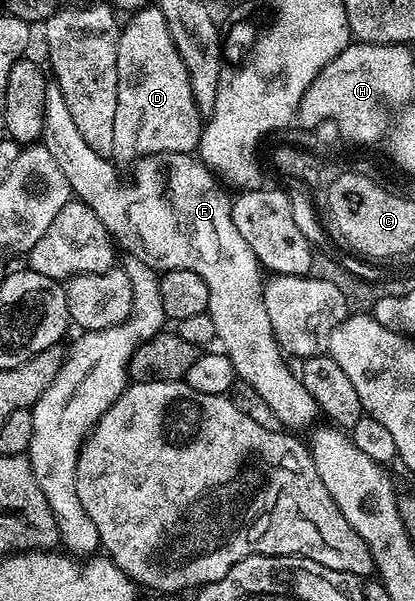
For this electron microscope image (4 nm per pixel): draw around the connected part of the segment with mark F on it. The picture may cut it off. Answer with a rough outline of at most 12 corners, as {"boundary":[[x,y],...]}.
{"boundary":[[44,90],[40,143],[115,245],[192,270],[235,377],[283,429],[319,419],[264,310],[231,193],[189,152],[121,180]]}

